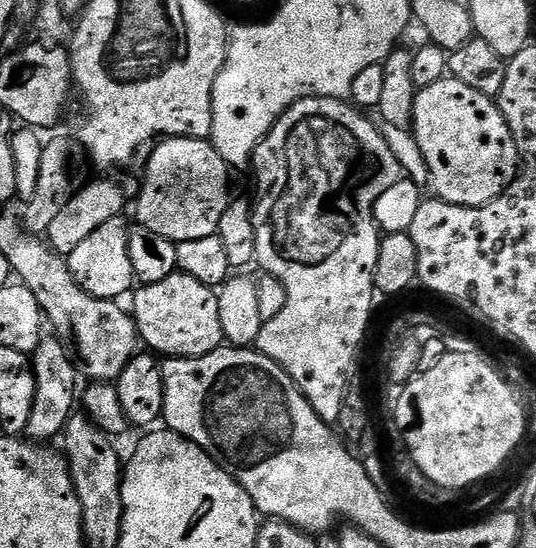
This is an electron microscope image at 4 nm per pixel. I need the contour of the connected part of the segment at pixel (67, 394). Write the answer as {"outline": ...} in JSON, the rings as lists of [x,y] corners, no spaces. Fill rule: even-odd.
{"outline":[[[42,339],[31,355],[36,390],[35,400],[32,401],[31,416],[28,417],[24,435],[28,441],[37,444],[46,443],[47,440],[56,435],[58,437],[64,431],[66,423],[74,413],[77,402],[79,372],[76,363],[63,342],[50,339]]]}

